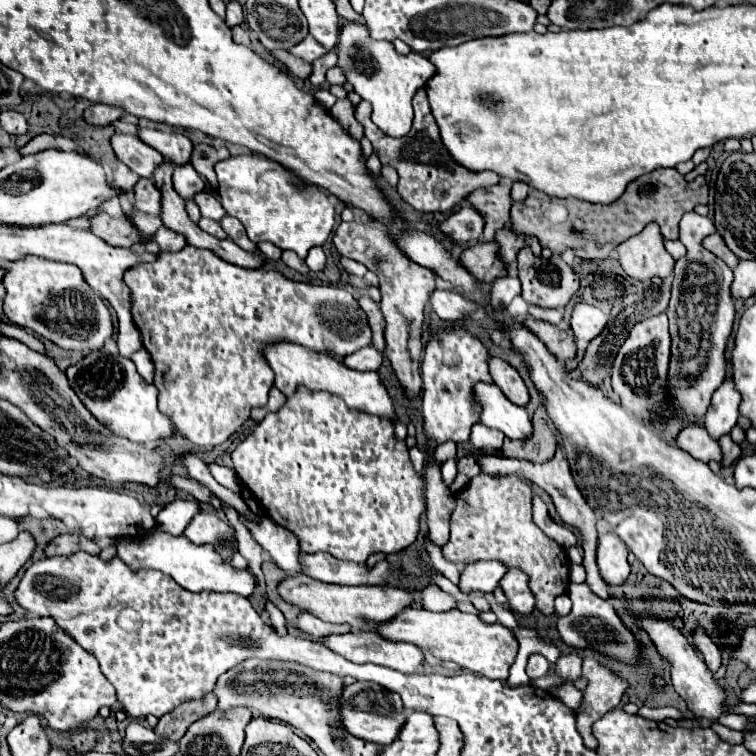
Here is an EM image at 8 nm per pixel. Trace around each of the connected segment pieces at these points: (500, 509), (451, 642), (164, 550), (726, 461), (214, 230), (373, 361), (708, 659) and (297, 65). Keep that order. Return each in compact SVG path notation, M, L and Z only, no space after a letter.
M474 476L466 488L454 492L456 508L450 514L450 540L442 546L442 554L446 560L454 564L472 564L480 560L498 560L508 568L518 568L530 578L530 590L534 592L536 610L542 614L554 612L554 596L566 592L569 584L569 560L566 560L566 550L560 548L554 540L546 538L544 532L532 522L532 488L526 480L516 476Z
M408 606L392 620L370 624L368 630L378 632L384 640L414 644L420 650L432 652L440 660L452 660L474 674L500 680L508 678L508 668L512 666L518 652L518 640L506 626L500 622L484 624L478 616L464 614L458 608L448 612L430 612L418 606Z
M152 528L144 536L136 538L114 538L118 558L132 570L160 570L172 576L180 586L190 592L234 592L240 596L250 596L254 590L254 576L248 570L234 570L230 562L222 560L210 544L192 544L186 536L170 536L158 528Z
M726 434L726 436L722 436L720 440L718 440L718 444L720 444L720 448L722 448L722 466L730 466L730 464L734 464L736 462L736 458L740 456L740 446L738 444L734 444L732 440L730 440L730 436Z
M202 218L202 220L198 222L198 226L200 226L204 232L208 232L208 234L212 234L212 236L216 236L216 238L228 238L228 234L222 230L220 222L216 222L216 220Z
M366 346L354 354L344 356L344 364L354 370L378 370L382 364L382 354L376 352L372 346Z
M696 626L692 632L692 642L696 646L696 650L704 656L706 666L716 672L720 668L720 650L718 646L712 642L712 638L706 634L706 630L702 626Z
M278 50L278 52L270 52L278 62L282 62L292 76L306 80L306 76L310 74L310 64L306 64L304 60L298 60L296 56L292 56L288 50Z

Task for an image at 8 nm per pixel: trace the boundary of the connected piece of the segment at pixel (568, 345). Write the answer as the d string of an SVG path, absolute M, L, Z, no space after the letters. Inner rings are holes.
M526 318L524 326L530 328L530 332L534 336L538 336L538 340L542 340L546 344L546 348L550 350L552 356L556 356L558 360L568 360L576 354L576 346L572 336L568 336L566 330L562 330L560 326L554 324L546 324L534 318Z

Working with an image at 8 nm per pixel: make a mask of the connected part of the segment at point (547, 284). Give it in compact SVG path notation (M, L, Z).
M522 248L518 252L518 278L522 282L522 298L528 304L534 304L540 308L562 308L572 300L572 296L580 288L574 270L566 262L562 262L558 254L554 254L550 260L536 258L530 248Z

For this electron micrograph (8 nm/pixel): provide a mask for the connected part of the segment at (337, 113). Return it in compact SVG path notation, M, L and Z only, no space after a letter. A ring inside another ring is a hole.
M336 100L330 114L354 140L362 140L362 124L358 124L358 120L354 118L354 106L348 100Z

